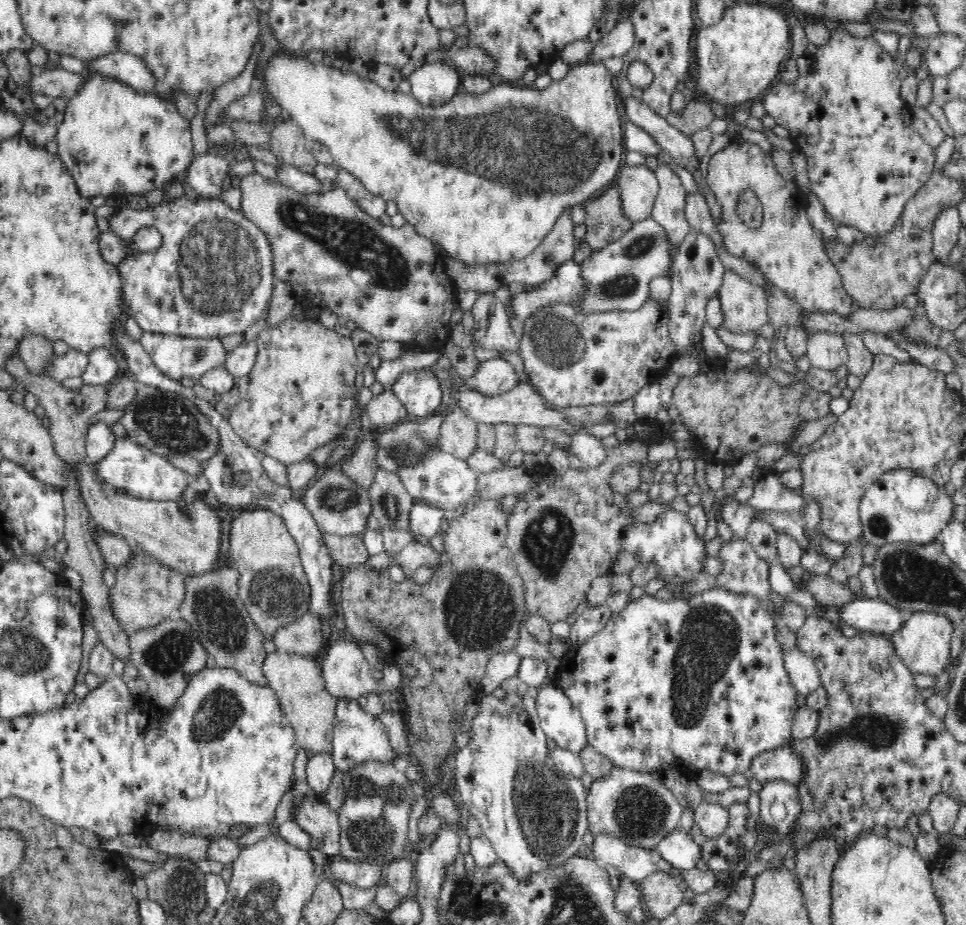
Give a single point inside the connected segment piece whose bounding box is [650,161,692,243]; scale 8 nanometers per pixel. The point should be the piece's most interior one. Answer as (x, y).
(669, 207)

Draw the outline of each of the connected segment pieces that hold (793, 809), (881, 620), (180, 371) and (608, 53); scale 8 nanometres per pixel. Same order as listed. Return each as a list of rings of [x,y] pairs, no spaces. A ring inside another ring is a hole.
[[[781,780],[762,782],[762,788],[757,792],[760,798],[759,816],[767,825],[777,829],[777,832],[786,834],[788,824],[800,812],[800,799],[797,798],[796,787]]]
[[[856,600],[843,603],[838,610],[842,624],[871,633],[892,634],[904,619],[899,612],[881,600]]]
[[[143,330],[140,343],[150,354],[158,368],[163,370],[166,376],[174,380],[181,380],[185,376],[194,380],[200,380],[203,374],[225,364],[228,350],[224,348],[221,337],[198,338],[197,336],[182,337],[162,335]]]
[[[621,14],[615,28],[604,35],[594,46],[594,58],[590,61],[611,57],[624,57],[635,44],[636,27],[630,14]]]

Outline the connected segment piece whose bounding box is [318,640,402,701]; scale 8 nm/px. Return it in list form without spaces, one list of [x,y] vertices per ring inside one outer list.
[[[338,640],[325,650],[323,657],[320,657],[319,660],[320,677],[324,681],[324,689],[336,700],[357,700],[367,692],[377,692],[382,688],[396,688],[402,681],[398,669],[389,664],[384,666],[382,669],[384,676],[380,682],[377,682],[370,673],[370,667],[364,659],[361,649],[352,640]]]

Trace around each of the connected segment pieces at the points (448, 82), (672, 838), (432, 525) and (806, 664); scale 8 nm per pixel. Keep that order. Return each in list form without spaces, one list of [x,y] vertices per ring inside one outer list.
[[[426,62],[414,70],[408,79],[411,92],[418,103],[439,107],[450,102],[460,88],[465,75],[446,62]]]
[[[681,828],[666,834],[655,848],[662,858],[678,871],[692,870],[700,860],[701,845],[691,837],[689,832]]]
[[[415,501],[408,514],[408,532],[412,539],[418,538],[432,539],[444,522],[444,512],[438,508],[433,508],[423,502]]]
[[[794,646],[792,649],[783,651],[782,661],[797,694],[806,697],[812,691],[819,690],[821,686],[819,672],[810,655],[804,654]]]

